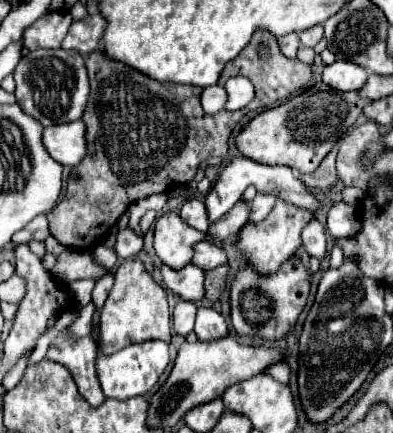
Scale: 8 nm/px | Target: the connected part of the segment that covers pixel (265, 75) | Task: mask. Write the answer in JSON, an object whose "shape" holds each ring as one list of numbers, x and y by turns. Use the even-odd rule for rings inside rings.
{"shape":[[258,31,254,37,252,37,252,43,234,59,226,65,226,69,222,71,222,81,226,81,228,77,232,75,242,75,246,79,252,81,254,85,254,91,256,91,256,97,254,97,254,103,250,105,252,109,262,109,262,107,268,107,276,101,284,101,288,99,290,95,298,95,302,93,306,87,308,87,308,81,312,77,312,69,310,65,294,59,292,63,288,63,288,59,284,59,280,55,280,49,277,43,277,37,270,33,262,33],[260,43,264,43,268,47,268,55,266,57,260,57,258,55,258,47]]}

